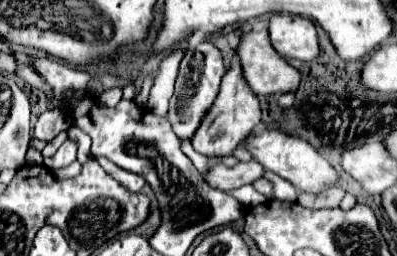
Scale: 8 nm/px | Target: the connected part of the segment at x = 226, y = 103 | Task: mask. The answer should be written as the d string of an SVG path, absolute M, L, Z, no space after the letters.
M235 56L231 62L231 68L225 72L219 96L215 100L215 106L211 106L211 112L207 112L203 124L199 126L199 132L195 132L195 140L191 140L193 148L201 154L205 154L211 160L221 160L225 156L231 156L237 146L241 146L261 124L261 106L259 98L249 88L243 68L239 64L239 58Z

